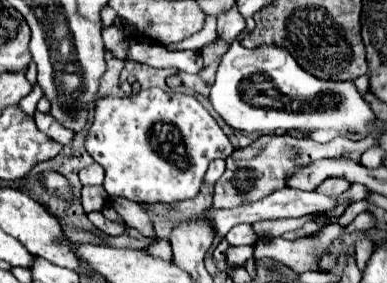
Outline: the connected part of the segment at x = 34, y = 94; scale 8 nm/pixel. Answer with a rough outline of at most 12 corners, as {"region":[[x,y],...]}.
{"region":[[39,85],[19,103],[27,117],[35,115],[35,105],[41,97]]}

